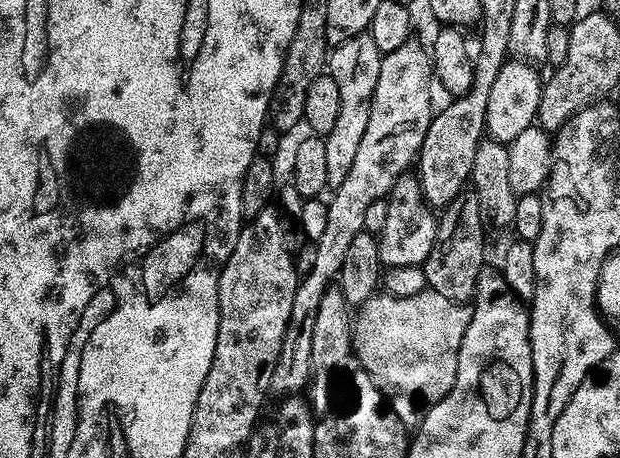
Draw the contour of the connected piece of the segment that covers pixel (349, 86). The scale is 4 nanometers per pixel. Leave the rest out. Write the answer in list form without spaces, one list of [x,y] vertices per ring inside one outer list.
[[[370,33],[346,39],[330,52],[329,73],[333,77],[333,81],[337,81],[337,89],[341,96],[341,110],[336,123],[333,124],[333,129],[325,137],[326,169],[329,172],[328,188],[339,187],[345,181],[345,177],[349,177],[349,169],[353,165],[357,148],[361,145],[361,137],[365,134],[365,125],[369,125],[369,109],[373,101],[373,89],[377,89],[377,77],[381,73],[382,60],[383,56],[380,55],[377,45],[373,45],[373,37]]]

